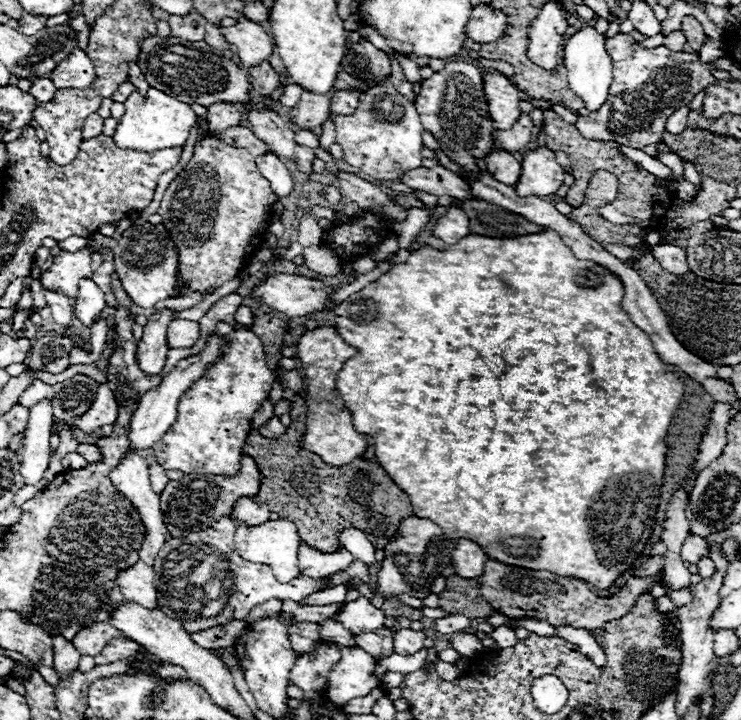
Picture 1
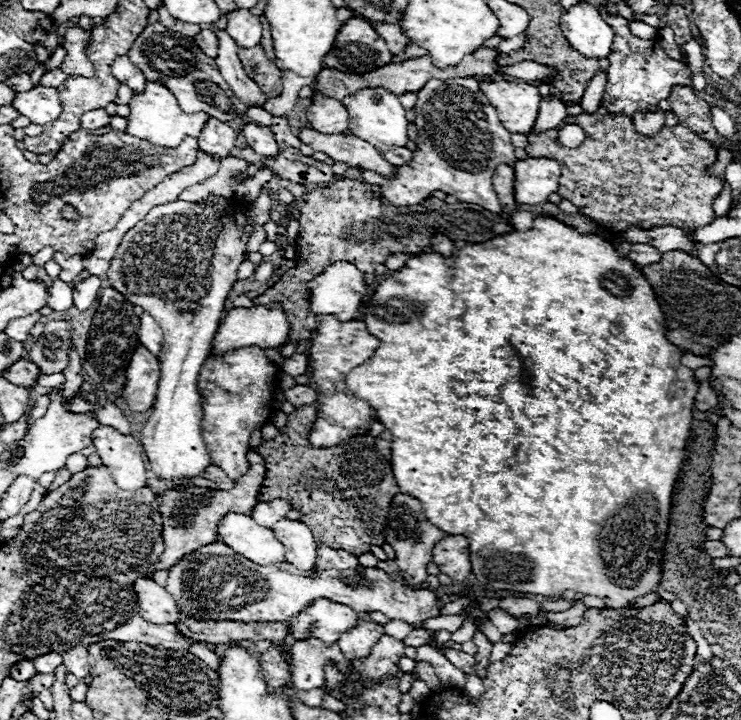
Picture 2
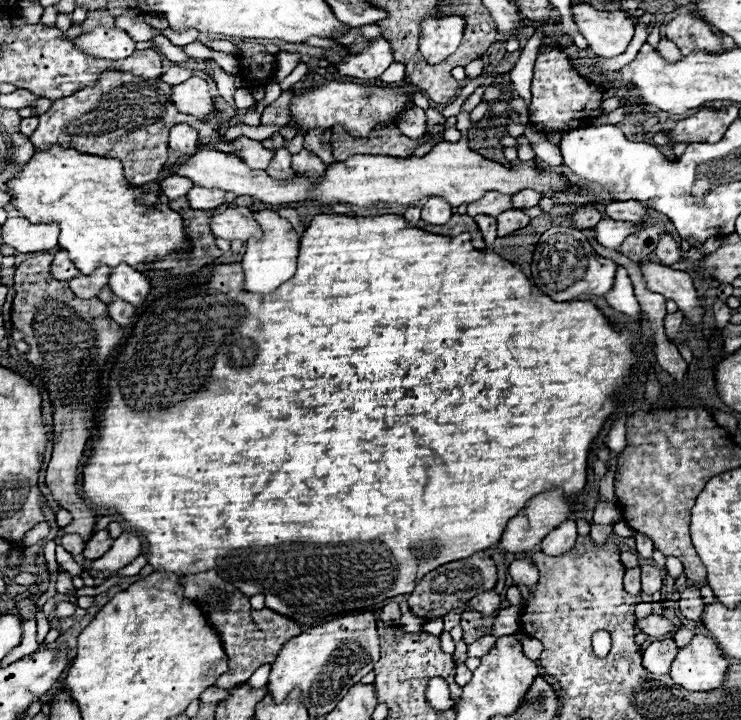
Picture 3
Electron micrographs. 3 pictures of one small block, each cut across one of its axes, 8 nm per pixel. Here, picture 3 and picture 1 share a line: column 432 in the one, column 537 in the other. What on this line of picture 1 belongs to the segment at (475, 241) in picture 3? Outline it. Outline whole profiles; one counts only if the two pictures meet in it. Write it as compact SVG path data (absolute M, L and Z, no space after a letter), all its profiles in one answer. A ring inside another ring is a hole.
M468 200L466 204L462 202L458 204L470 216L470 232L474 234L492 238L518 238L546 230L544 226L536 226L514 212L508 212L500 206L492 206L480 200Z

